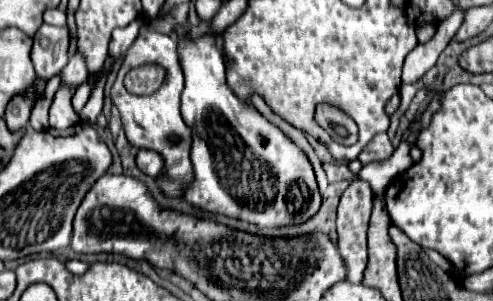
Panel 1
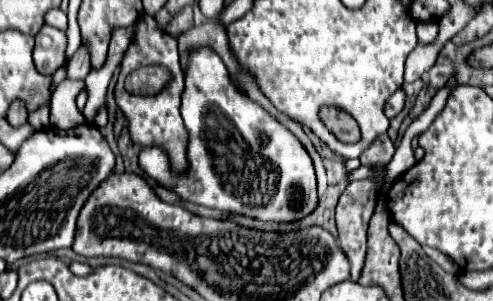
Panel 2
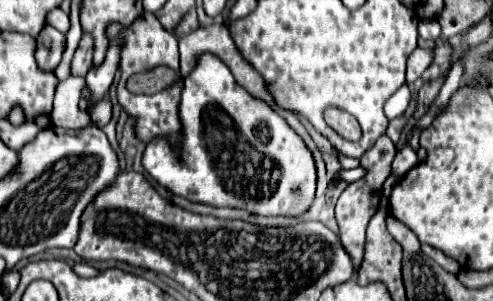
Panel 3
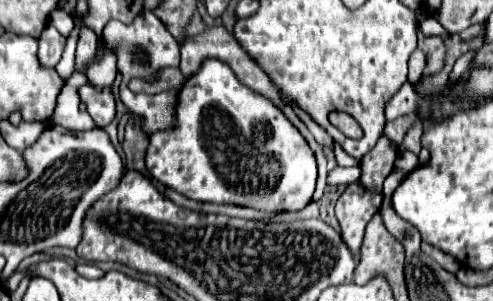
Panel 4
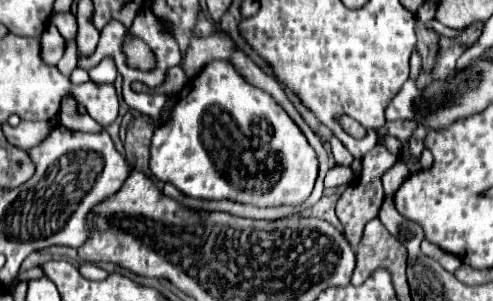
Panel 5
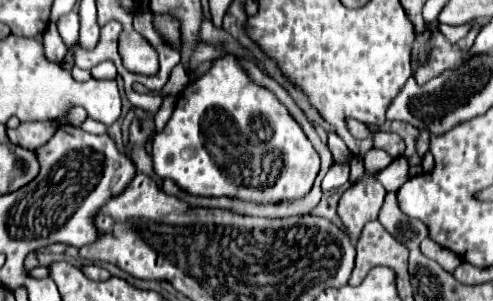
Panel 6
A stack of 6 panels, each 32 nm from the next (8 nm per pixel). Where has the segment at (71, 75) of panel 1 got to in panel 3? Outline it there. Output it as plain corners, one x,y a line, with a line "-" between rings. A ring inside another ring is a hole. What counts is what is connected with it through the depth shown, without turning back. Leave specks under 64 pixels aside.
82,34
82,40
72,60
72,76
86,76
90,66
92,66
92,36

